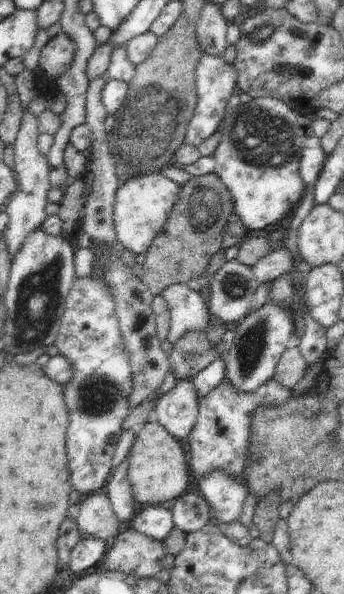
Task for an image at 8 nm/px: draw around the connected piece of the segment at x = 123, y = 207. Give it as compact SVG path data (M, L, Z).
M162 173L130 178L116 190L113 222L116 240L122 247L136 255L145 254L152 245L156 234L162 231L176 202L180 200L182 187Z

